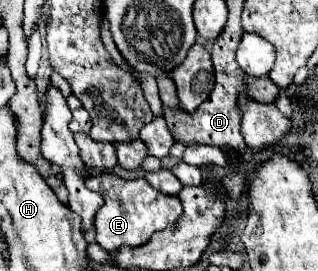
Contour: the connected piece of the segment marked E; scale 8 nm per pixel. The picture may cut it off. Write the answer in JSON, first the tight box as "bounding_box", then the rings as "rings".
{"bounding_box":[86,174,182,254],"rings":[[[94,174],[86,178],[86,186],[94,192],[100,192],[104,198],[104,206],[94,218],[94,228],[96,242],[112,254],[116,254],[122,246],[136,248],[146,244],[154,232],[174,224],[182,214],[182,204],[176,196],[166,196],[158,192],[144,178],[122,180],[112,174]]]}

